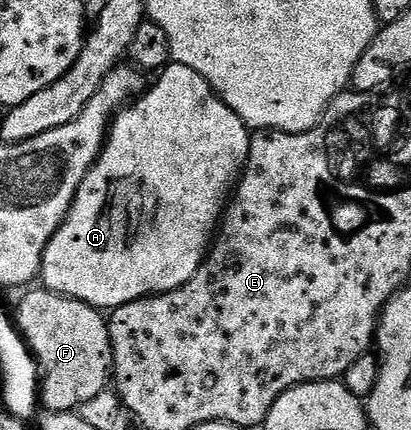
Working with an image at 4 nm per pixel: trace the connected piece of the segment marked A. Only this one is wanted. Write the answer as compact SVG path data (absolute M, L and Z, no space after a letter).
M171 61L157 75L157 78L158 83L155 86L153 83L137 101L127 105L113 119L101 153L84 176L66 218L58 225L58 230L48 240L42 252L40 282L45 289L69 298L75 298L103 312L109 312L118 306L135 302L141 298L152 298L156 294L167 294L176 288L180 288L188 280L192 280L192 276L200 268L202 259L206 257L207 249L212 242L212 235L215 233L224 213L224 207L231 197L232 187L237 183L242 168L246 165L251 131L248 129L246 122L240 120L240 116L236 116L236 112L232 112L232 108L228 108L228 104L224 104L218 99L214 89L204 80L204 76L200 76L200 72L192 72L192 68Z

